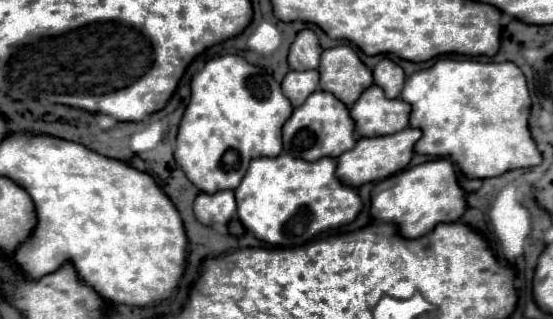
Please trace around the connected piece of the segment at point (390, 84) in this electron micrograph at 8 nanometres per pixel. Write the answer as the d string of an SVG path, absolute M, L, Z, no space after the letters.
M382 59L374 69L372 69L372 75L374 75L374 83L378 87L382 87L384 95L388 99L396 99L400 97L400 89L404 87L404 71L390 59Z

